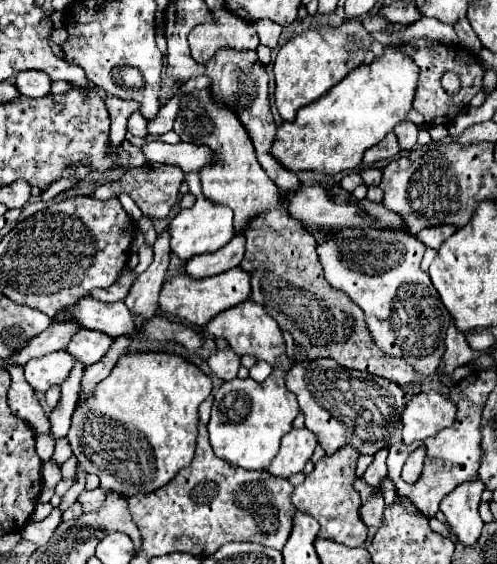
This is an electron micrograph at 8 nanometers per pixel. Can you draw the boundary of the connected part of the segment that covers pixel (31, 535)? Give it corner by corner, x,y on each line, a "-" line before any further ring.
54,507
52,513
50,513
46,519
26,523
26,527
20,529
22,539
32,541
32,543
36,543
36,545
46,545
46,543
50,541
50,537
54,535
56,527
60,525
60,517
62,517
62,511

